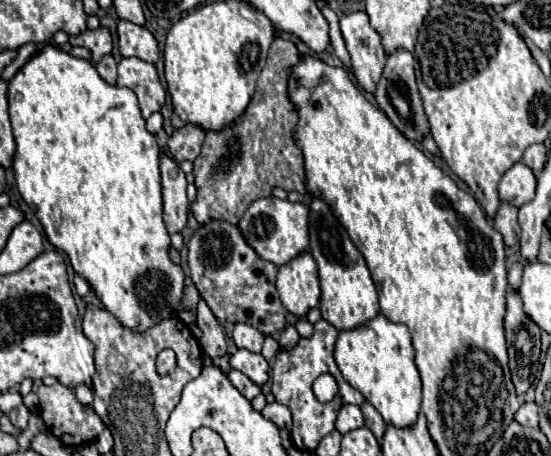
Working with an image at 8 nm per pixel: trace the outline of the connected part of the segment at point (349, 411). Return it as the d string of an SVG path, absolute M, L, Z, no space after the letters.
M342 405L340 413L338 413L338 419L336 419L336 429L346 435L354 429L360 429L364 427L364 417L362 417L362 411L358 405Z

